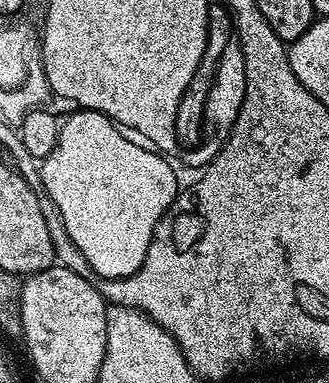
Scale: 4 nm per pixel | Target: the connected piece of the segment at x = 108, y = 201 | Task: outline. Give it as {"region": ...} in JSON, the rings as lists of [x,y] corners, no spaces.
{"region":[[[95,110],[72,111],[58,130],[57,142],[41,166],[41,182],[57,206],[60,225],[85,256],[94,275],[127,278],[139,270],[157,223],[178,197],[181,186],[177,184],[177,176],[164,155],[135,141],[111,119]]]}

